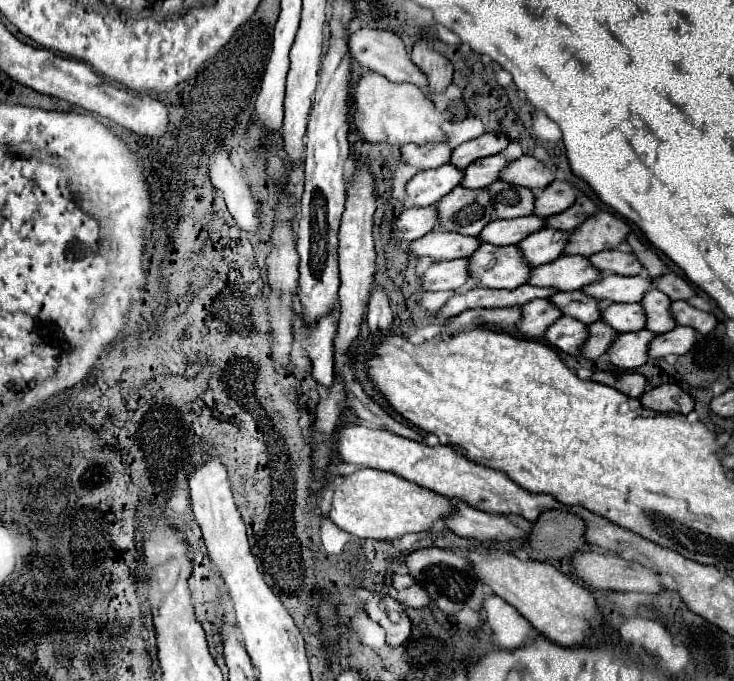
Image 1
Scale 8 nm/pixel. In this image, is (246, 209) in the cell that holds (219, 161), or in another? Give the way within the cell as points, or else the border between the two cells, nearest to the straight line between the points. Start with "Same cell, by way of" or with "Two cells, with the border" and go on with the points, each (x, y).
Same cell, by way of (229, 184)

